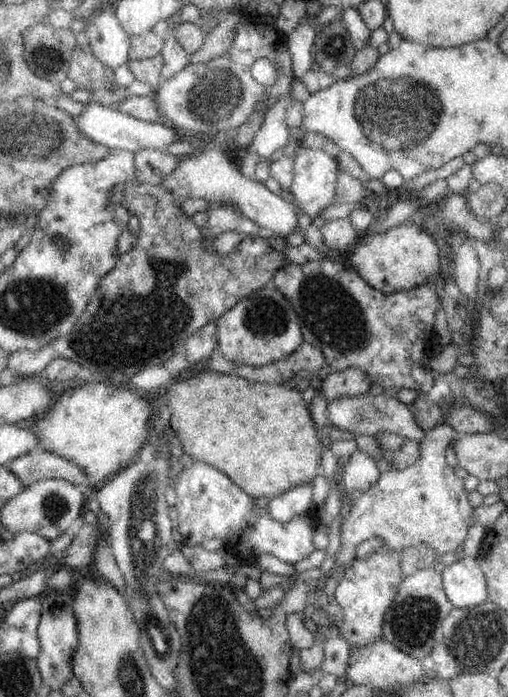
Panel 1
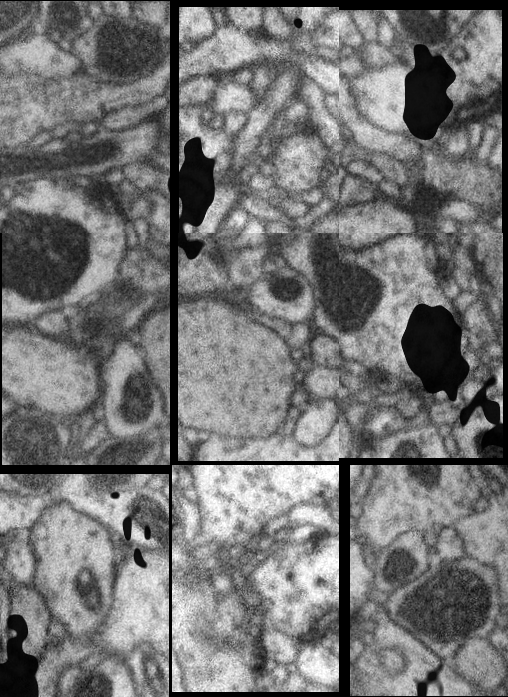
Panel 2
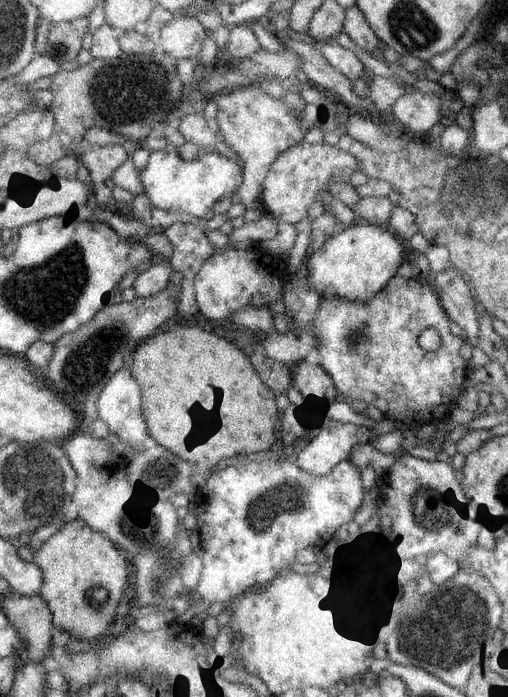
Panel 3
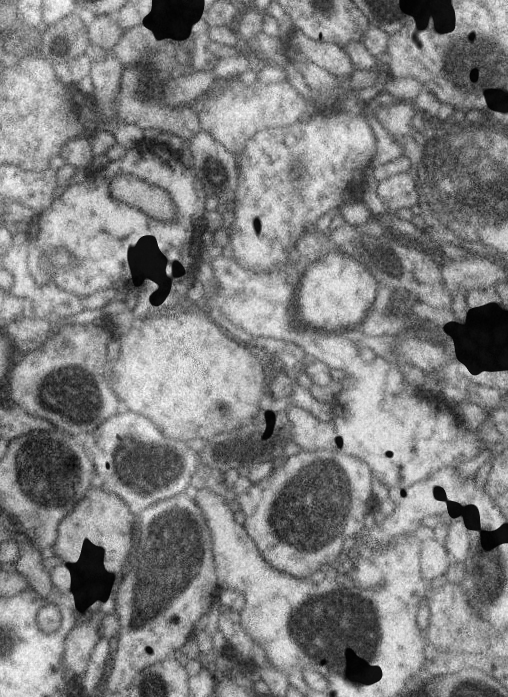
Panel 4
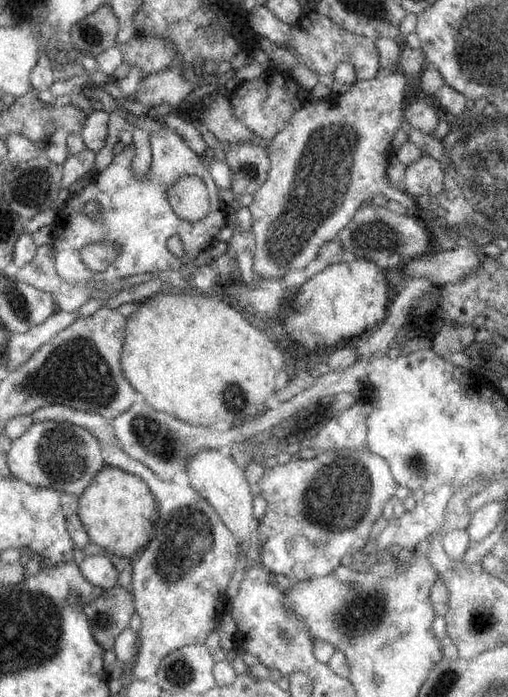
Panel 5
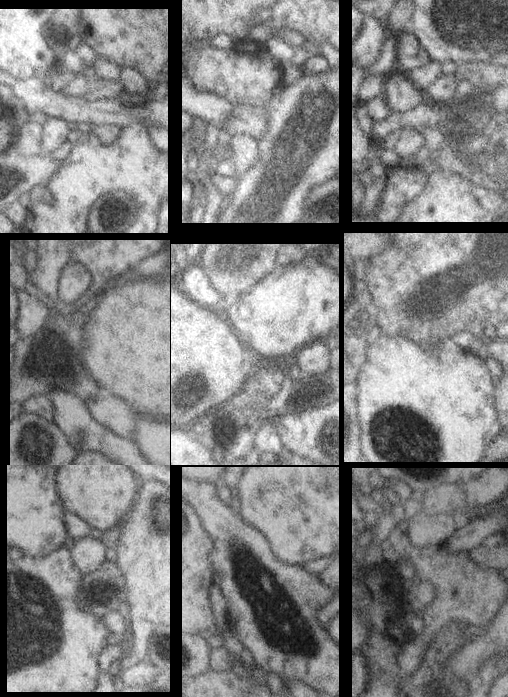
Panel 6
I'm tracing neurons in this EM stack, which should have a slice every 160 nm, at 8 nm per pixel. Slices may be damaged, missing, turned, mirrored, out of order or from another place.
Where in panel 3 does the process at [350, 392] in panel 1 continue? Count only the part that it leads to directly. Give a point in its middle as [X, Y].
[317, 388]

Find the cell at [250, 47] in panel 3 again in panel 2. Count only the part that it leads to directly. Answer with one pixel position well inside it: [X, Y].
[246, 15]

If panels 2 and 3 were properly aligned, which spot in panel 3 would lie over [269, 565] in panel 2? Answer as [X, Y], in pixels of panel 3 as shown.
[275, 603]

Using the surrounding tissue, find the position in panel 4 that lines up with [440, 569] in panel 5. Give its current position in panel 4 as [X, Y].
[421, 582]

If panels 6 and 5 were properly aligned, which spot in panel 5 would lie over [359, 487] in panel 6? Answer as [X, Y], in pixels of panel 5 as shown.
[373, 507]

